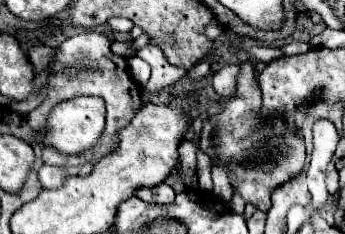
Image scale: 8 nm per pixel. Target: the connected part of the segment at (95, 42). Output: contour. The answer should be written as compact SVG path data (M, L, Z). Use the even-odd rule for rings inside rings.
M82 32L74 38L68 38L62 44L62 48L58 48L56 56L46 66L46 72L48 72L46 98L36 110L32 110L26 116L28 124L32 128L44 126L48 112L58 102L64 102L64 100L70 100L70 98L76 98L76 96L100 96L106 102L106 130L104 130L100 144L81 154L80 158L72 158L72 156L66 156L66 154L60 154L60 152L48 148L48 150L42 150L42 162L54 164L54 166L82 166L82 164L96 166L102 160L101 157L108 156L116 150L118 132L124 130L130 124L130 120L136 114L136 108L140 106L140 90L138 90L138 84L128 74L126 58L112 52L112 42L106 34Z

